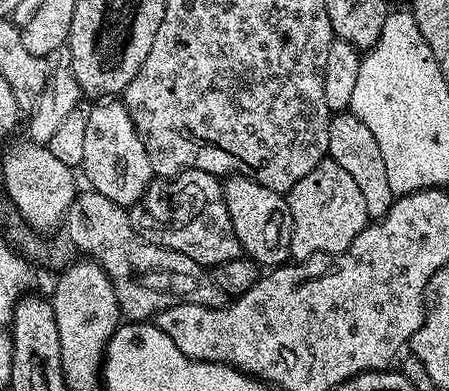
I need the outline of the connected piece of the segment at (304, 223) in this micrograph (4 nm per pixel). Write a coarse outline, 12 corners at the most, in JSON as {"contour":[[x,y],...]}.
{"contour":[[331,159],[287,194],[293,262],[341,253],[370,224]]}

